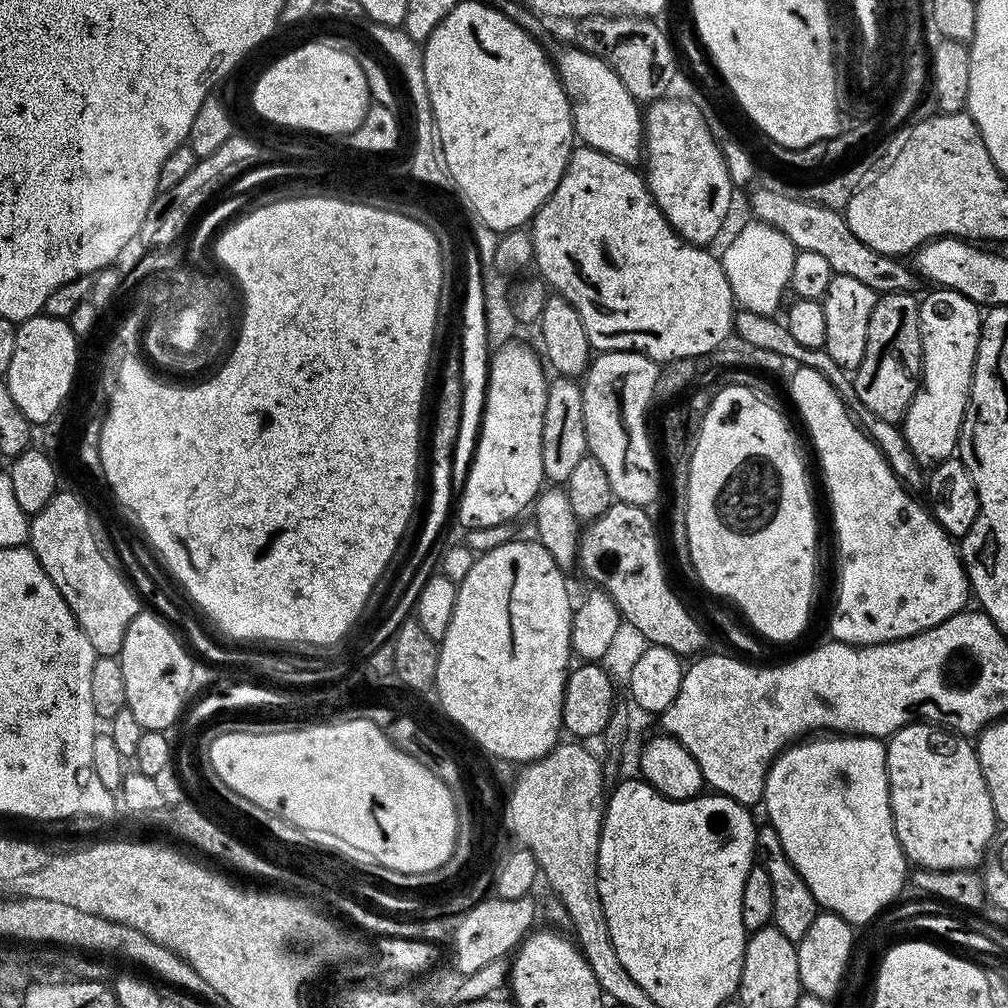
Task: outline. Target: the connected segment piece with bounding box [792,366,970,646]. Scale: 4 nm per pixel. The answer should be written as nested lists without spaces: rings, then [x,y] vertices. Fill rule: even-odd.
[[[797,367],[792,376],[792,400],[808,427],[808,436],[816,447],[816,456],[820,459],[820,468],[824,471],[824,484],[828,487],[828,500],[832,503],[832,528],[836,531],[836,544],[840,547],[840,585],[836,588],[836,605],[832,608],[832,621],[828,628],[832,631],[831,639],[842,644],[885,644],[891,640],[901,640],[907,636],[918,634],[922,630],[930,630],[938,626],[946,618],[950,618],[956,612],[965,611],[967,600],[970,600],[970,585],[968,576],[964,572],[964,562],[960,559],[960,553],[953,537],[942,530],[942,526],[933,518],[931,511],[923,503],[920,504],[903,488],[902,480],[895,476],[887,458],[880,452],[879,447],[860,428],[851,413],[842,402],[842,398],[835,392],[834,386],[826,380],[816,369]]]

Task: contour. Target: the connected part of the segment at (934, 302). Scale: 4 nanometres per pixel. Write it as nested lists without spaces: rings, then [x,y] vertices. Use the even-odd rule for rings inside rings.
[[[936,288],[920,300],[920,333],[924,370],[920,388],[902,421],[907,451],[920,464],[935,466],[949,459],[960,443],[960,427],[968,408],[972,367],[978,354],[982,312],[953,288]]]

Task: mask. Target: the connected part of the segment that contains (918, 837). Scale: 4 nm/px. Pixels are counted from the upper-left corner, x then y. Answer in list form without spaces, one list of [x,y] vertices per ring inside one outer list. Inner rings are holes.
[[[913,722],[887,737],[886,766],[892,821],[898,842],[909,861],[916,868],[939,872],[975,869],[983,861],[988,844],[998,831],[998,821],[994,814],[994,802],[990,802],[986,778],[982,778],[982,766],[976,757],[973,741],[935,724]]]

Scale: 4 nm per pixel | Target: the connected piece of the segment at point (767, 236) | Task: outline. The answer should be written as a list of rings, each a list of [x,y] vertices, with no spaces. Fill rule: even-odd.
[[[751,220],[744,226],[731,245],[721,251],[720,261],[727,281],[730,282],[733,299],[743,309],[770,316],[789,287],[797,248],[782,231],[764,222]]]

